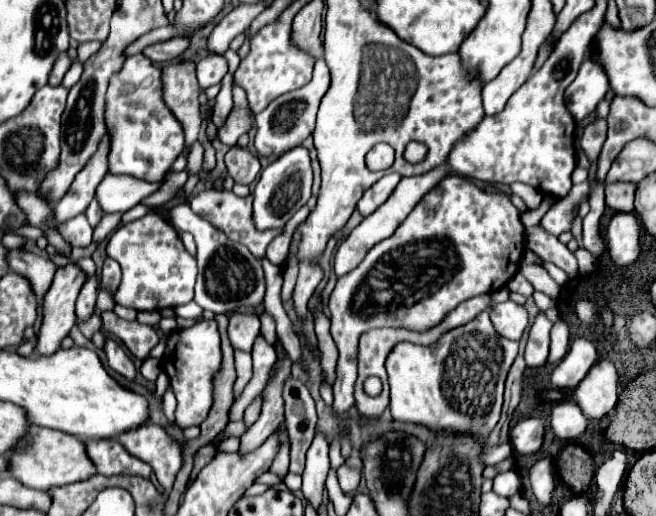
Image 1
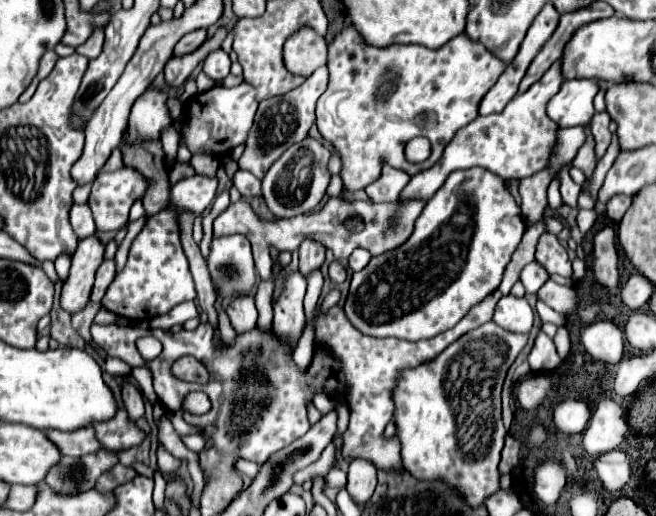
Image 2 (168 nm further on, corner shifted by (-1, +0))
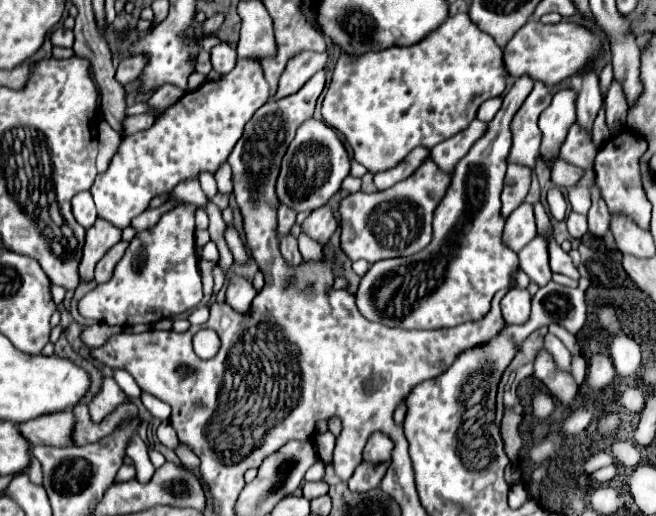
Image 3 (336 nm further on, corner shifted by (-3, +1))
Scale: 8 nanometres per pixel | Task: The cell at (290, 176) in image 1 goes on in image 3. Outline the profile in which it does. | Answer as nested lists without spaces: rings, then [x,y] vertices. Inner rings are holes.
[[[310,118],[298,126],[294,140],[290,142],[284,154],[276,192],[282,204],[298,212],[306,210],[310,212],[320,204],[328,202],[340,190],[340,184],[348,176],[348,172],[350,172],[350,156],[344,144],[340,142],[338,134],[328,124]]]

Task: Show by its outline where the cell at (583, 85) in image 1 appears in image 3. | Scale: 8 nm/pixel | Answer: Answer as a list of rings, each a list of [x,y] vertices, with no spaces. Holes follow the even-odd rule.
[[[560,90],[554,94],[552,104],[540,114],[538,126],[542,132],[542,144],[540,144],[540,158],[548,164],[558,152],[560,146],[566,140],[568,128],[572,122],[576,122],[576,92],[574,90]]]

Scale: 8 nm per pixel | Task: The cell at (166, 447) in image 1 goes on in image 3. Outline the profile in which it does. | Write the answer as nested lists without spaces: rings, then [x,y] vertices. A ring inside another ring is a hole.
[[[102,378],[102,388],[100,392],[88,402],[88,410],[94,422],[104,420],[104,416],[108,416],[108,412],[112,412],[116,408],[116,404],[124,402],[126,394],[118,388],[114,378]]]

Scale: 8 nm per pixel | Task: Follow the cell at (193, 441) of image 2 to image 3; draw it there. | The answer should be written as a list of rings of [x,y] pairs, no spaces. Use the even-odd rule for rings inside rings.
[[[164,420],[160,426],[158,426],[158,440],[164,444],[164,446],[168,446],[168,448],[174,448],[176,444],[178,444],[178,436],[176,436],[176,432],[172,430],[172,426],[170,426],[170,422],[168,420]]]

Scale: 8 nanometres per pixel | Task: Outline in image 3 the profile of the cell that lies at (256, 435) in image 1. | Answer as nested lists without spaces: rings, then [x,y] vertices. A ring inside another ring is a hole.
[[[290,232],[286,236],[282,236],[282,240],[280,240],[280,252],[288,260],[288,264],[300,264],[302,262],[302,256],[298,252],[298,240]]]

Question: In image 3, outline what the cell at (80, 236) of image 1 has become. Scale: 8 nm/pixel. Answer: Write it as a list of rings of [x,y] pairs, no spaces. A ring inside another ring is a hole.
[[[80,192],[72,198],[72,212],[80,226],[90,228],[96,222],[96,206],[90,192]]]

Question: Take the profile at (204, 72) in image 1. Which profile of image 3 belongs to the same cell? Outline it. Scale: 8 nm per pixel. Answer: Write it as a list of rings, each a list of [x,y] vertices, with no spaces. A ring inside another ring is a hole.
[[[222,42],[212,48],[212,68],[218,74],[230,72],[234,68],[234,64],[236,64],[236,50],[230,44]]]

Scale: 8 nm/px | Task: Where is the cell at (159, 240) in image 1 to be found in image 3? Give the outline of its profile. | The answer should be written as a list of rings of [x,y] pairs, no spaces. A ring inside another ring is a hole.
[[[184,204],[184,208],[166,212],[154,228],[138,232],[114,266],[112,278],[90,290],[78,302],[78,312],[108,326],[132,326],[154,324],[196,308],[204,294],[194,240],[194,212],[196,206]]]

